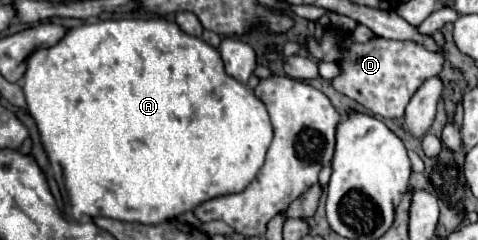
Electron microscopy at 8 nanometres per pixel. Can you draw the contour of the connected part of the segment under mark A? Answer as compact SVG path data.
M132 16L132 18L88 22L78 28L68 30L68 34L56 46L36 50L28 58L28 70L24 74L24 94L26 94L28 112L36 120L44 150L48 154L54 178L59 185L63 213L74 220L80 220L82 216L90 216L90 218L106 216L106 218L126 220L126 222L160 224L160 222L176 218L182 212L194 210L198 204L206 200L242 192L262 168L264 156L274 136L266 106L254 96L250 88L246 88L242 82L234 80L232 76L224 72L224 64L222 64L218 50L196 36L184 34L176 22L168 22L164 18Z

